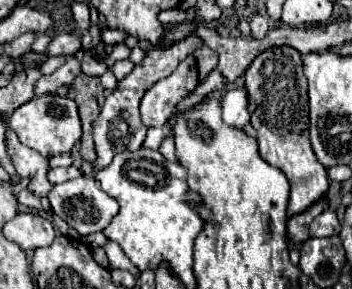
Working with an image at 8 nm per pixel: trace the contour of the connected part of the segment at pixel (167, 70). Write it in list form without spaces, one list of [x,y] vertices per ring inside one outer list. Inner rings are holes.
[[[188,36],[184,38],[182,42],[176,42],[168,48],[150,48],[150,42],[142,40],[140,42],[140,48],[146,50],[146,58],[144,58],[144,64],[142,66],[136,66],[122,82],[118,82],[116,90],[104,100],[104,106],[100,110],[100,116],[96,118],[94,122],[94,144],[96,144],[96,162],[92,166],[92,172],[100,172],[102,168],[106,168],[112,158],[124,150],[130,150],[130,152],[136,152],[138,148],[142,148],[142,142],[144,142],[144,136],[146,136],[146,126],[142,124],[140,120],[140,100],[144,96],[144,92],[156,84],[158,80],[170,76],[176,66],[188,56],[192,54],[198,46],[202,44],[202,40],[198,36]]]

